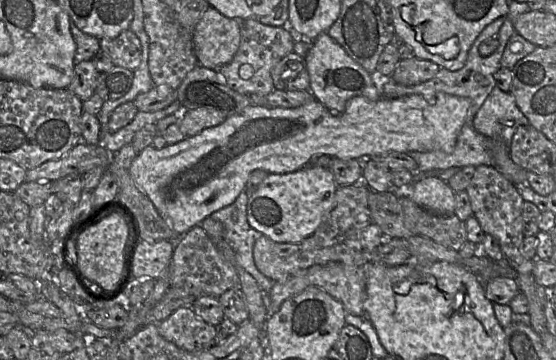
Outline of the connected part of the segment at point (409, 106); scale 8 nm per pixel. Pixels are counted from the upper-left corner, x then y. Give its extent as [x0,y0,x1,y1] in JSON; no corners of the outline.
[129,93,471,237]

